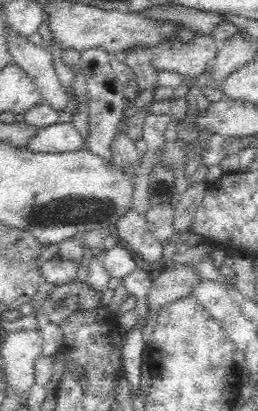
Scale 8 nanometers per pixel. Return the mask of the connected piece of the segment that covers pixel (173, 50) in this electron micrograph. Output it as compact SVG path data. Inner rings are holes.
M206 34L197 36L192 43L156 49L149 61L154 71L174 71L186 78L196 78L207 72L209 63L222 46L222 41L216 43L214 37Z

